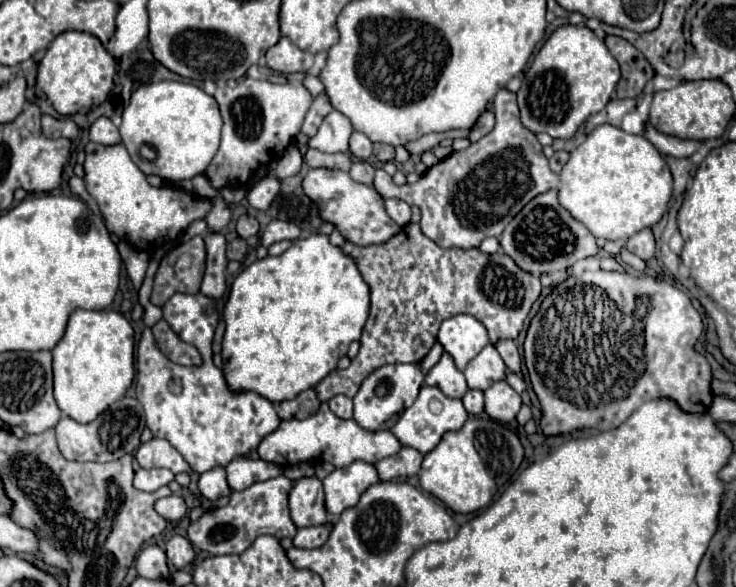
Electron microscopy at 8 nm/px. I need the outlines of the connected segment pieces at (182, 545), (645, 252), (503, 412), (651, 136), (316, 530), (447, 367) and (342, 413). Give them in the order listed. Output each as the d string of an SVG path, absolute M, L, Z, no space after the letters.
M175 535L167 541L165 545L165 553L167 553L167 559L171 565L175 565L177 569L183 569L185 565L189 565L193 559L195 559L195 551L193 551L193 545L189 543L189 539L181 537L181 535Z
M643 229L643 231L635 233L633 237L629 237L625 247L631 253L635 253L637 257L641 257L643 261L649 261L655 255L655 237L653 237L651 229Z
M505 381L493 383L485 391L485 413L501 423L509 423L521 409L521 397Z
M647 123L647 131L645 137L663 153L663 155L671 155L671 157L691 157L695 151L701 149L703 141L683 141L683 139L675 139L669 135L663 135L659 131L655 131L649 123Z
M333 523L303 527L303 529L299 529L297 535L293 537L293 545L295 545L295 547L301 547L301 549L315 549L315 547L321 547L321 545L329 539L331 529L333 529Z
M443 353L439 363L425 375L425 383L439 387L447 397L461 399L467 393L467 383L463 373L455 367L451 355Z
M335 395L329 401L329 407L341 419L351 419L353 417L353 401L349 397L345 397L345 395Z

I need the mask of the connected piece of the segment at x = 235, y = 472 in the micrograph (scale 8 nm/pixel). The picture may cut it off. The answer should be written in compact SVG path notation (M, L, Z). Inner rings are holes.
M233 459L227 467L227 483L233 491L243 491L257 481L267 481L283 473L277 463L269 463L263 459Z

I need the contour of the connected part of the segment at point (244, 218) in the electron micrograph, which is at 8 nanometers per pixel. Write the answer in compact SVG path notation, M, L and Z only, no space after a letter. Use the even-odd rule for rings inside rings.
M241 215L241 217L239 217L239 221L237 221L237 233L239 233L239 237L247 239L247 237L251 237L251 235L257 235L257 231L259 231L257 219L253 219L253 217L249 217L249 215Z

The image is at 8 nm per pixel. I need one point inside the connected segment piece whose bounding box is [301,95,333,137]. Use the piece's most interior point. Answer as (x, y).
(321, 106)

